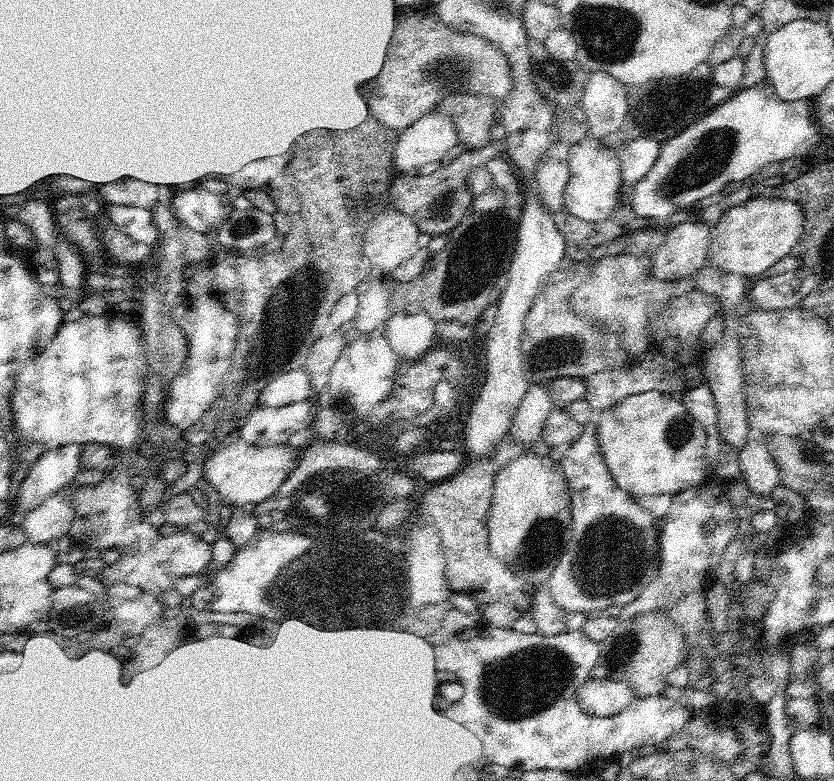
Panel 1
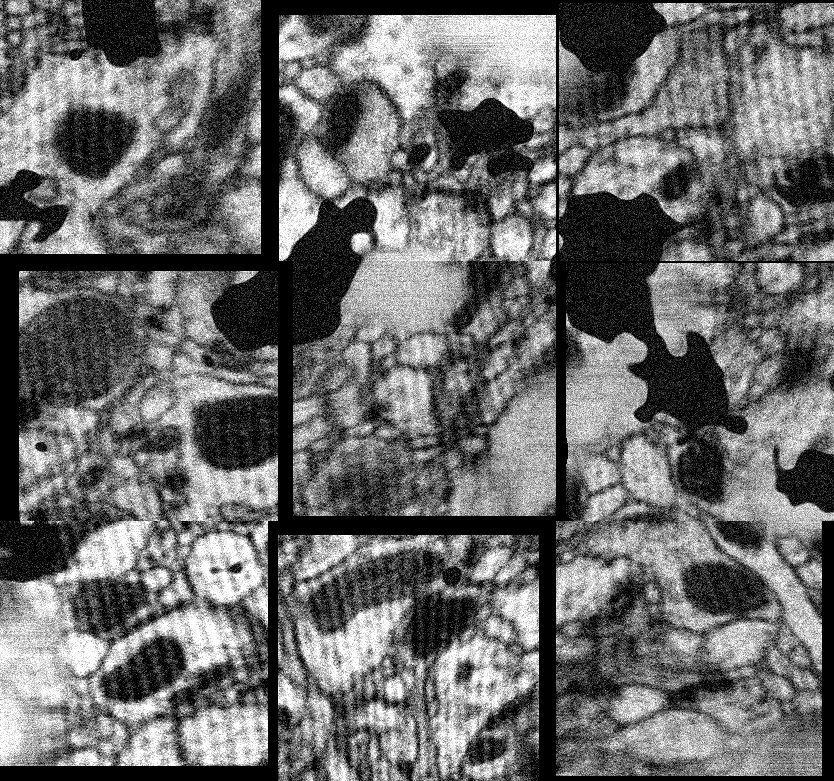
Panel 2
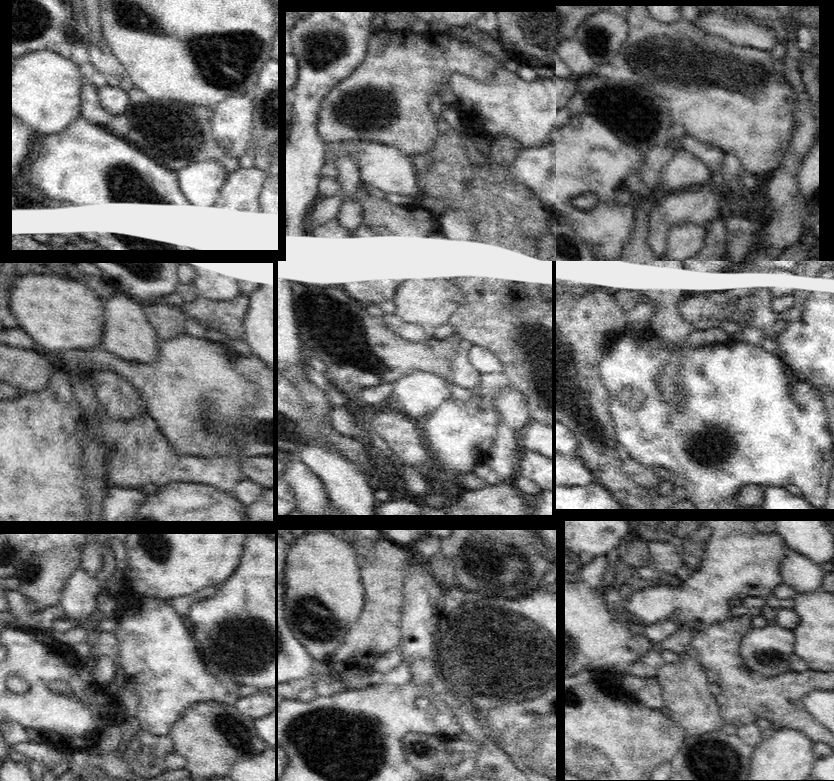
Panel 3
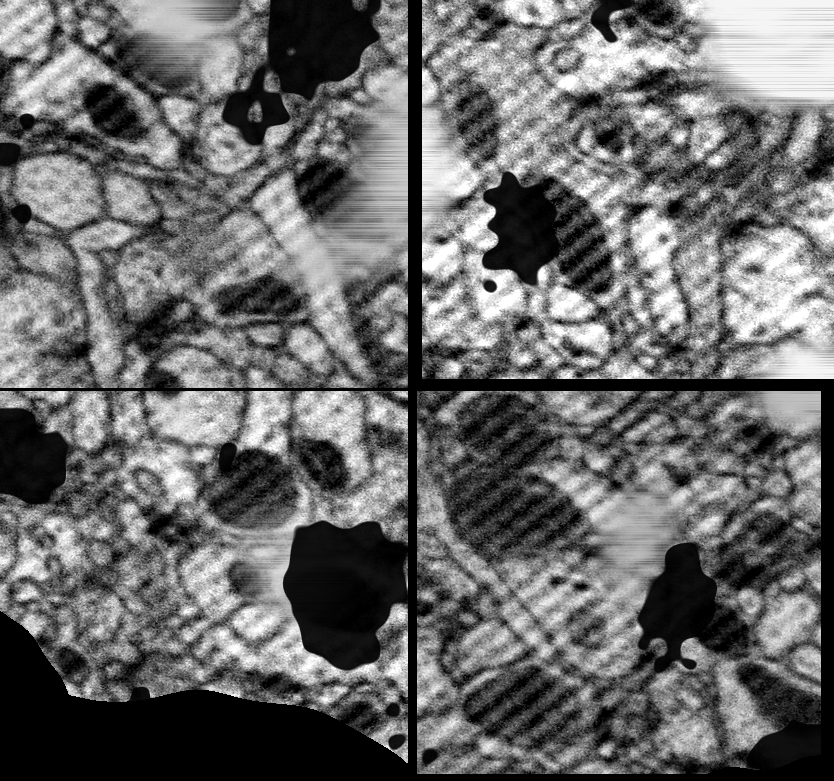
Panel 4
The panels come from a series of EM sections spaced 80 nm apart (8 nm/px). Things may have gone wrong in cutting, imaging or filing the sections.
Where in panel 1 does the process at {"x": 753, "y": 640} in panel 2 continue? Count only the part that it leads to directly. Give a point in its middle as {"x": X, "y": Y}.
{"x": 427, "y": 140}

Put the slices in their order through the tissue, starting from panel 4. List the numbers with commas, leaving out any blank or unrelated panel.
4, 1, 3, 2

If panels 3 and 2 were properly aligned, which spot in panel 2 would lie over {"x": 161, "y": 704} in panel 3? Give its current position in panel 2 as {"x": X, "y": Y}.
{"x": 408, "y": 86}

